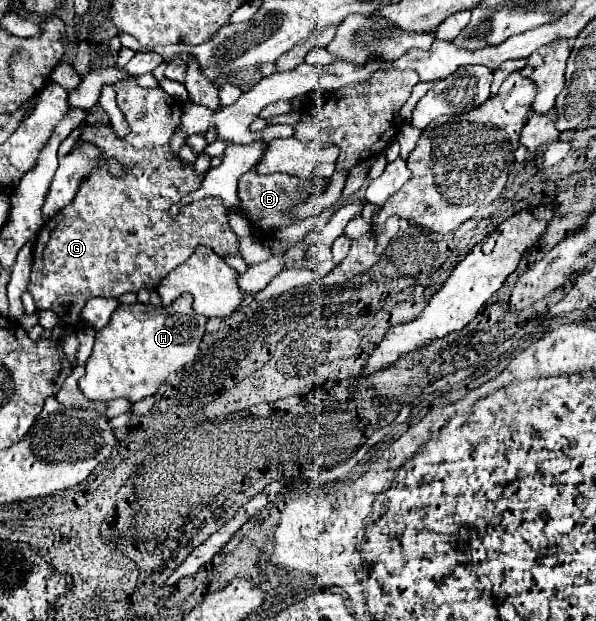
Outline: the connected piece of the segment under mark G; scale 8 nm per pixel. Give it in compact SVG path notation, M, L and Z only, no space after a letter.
M135 77L121 79L113 83L113 87L117 91L117 105L127 117L127 123L131 125L131 133L125 139L117 139L111 125L89 125L89 129L85 129L85 135L81 135L81 139L97 143L105 153L105 157L117 157L119 161L125 161L125 165L133 165L133 173L129 173L129 177L119 179L109 177L109 173L105 171L93 173L93 177L85 179L75 199L61 209L63 217L53 217L45 221L35 243L31 281L27 287L27 291L35 299L37 309L55 311L61 323L73 329L79 329L83 325L81 309L89 297L97 295L119 297L129 291L137 293L139 289L153 289L167 273L171 273L177 265L189 259L195 247L199 245L211 247L221 257L239 255L237 253L239 237L231 231L227 223L227 211L221 205L221 201L201 199L191 205L185 205L177 217L167 215L169 207L179 199L183 199L189 191L195 191L203 177L193 171L193 165L183 167L179 157L175 157L169 147L169 139L181 117L181 103L169 97L161 87L153 89L139 87Z

